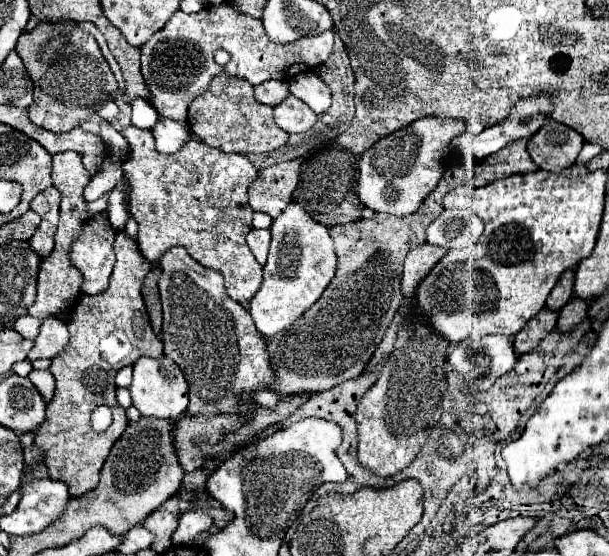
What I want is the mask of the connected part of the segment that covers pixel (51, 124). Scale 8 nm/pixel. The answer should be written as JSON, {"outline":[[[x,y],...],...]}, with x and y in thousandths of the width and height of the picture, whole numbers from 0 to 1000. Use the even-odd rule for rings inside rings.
{"outline":[[[66,40],[56,54],[33,65],[26,94],[33,97],[56,151],[56,183],[46,191],[46,212],[53,223],[82,237],[99,241],[125,230],[135,216],[158,205],[158,191],[167,180],[194,165],[194,151],[158,72],[125,40]]]}

